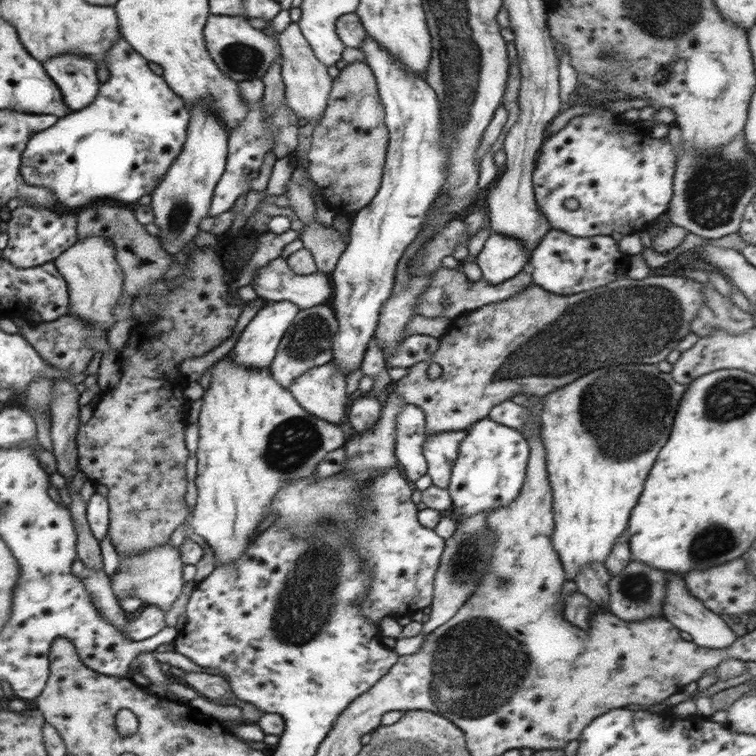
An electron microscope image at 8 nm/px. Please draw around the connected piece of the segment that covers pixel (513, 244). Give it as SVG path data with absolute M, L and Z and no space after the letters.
M491 232L476 260L482 278L488 284L500 284L522 270L528 270L529 258L524 244L516 238Z

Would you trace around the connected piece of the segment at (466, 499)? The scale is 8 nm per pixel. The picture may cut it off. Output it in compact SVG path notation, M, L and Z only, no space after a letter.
M486 417L467 430L452 467L448 488L457 518L476 516L480 512L491 513L514 502L521 491L529 459L528 441L517 429Z

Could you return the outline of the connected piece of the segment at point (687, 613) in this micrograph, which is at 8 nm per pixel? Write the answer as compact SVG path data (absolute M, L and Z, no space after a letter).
M673 573L667 574L667 592L664 596L664 604L662 604L662 614L668 619L678 630L688 632L692 636L692 642L701 648L711 650L729 649L734 647L734 642L739 638L734 630L720 617L719 614L712 612L706 608L702 601L694 598L685 586L683 576Z

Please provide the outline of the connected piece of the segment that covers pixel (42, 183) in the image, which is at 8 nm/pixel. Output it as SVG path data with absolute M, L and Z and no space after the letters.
M121 36L116 45L107 53L104 67L110 72L110 79L101 83L98 88L98 97L87 108L80 111L74 111L68 116L60 117L50 128L45 131L38 132L29 140L28 146L25 148L22 156L21 177L24 178L25 184L34 185L42 188L48 188L54 198L56 198L56 207L67 209L76 213L78 209L84 208L86 204L94 204L94 202L124 202L124 204L132 204L138 202L145 194L152 194L156 186L162 183L162 178L170 169L170 166L176 160L176 156L182 152L182 146L186 142L186 134L188 134L188 124L190 122L191 113L185 107L185 103L173 92L168 83L163 80L162 76L157 76L150 70L149 63L138 52L135 52L131 45L123 40Z

